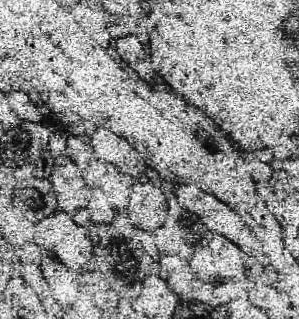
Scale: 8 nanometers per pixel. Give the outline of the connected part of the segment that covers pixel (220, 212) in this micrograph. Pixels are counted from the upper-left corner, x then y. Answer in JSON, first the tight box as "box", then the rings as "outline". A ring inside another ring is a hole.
{"box":[173,183,255,253],"outline":[[[177,183],[173,185],[173,197],[189,211],[193,211],[211,231],[225,235],[231,239],[237,247],[241,247],[243,253],[251,253],[255,239],[251,231],[239,221],[239,217],[217,197],[197,189],[189,183]]]}

